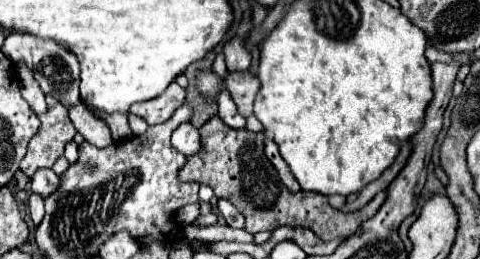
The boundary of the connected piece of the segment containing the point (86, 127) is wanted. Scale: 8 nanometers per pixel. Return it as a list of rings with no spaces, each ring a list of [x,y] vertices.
[[[77,103],[75,107],[69,107],[69,117],[73,119],[75,129],[85,137],[87,143],[91,143],[99,149],[109,147],[113,143],[109,127],[101,119],[97,119],[83,103]]]

